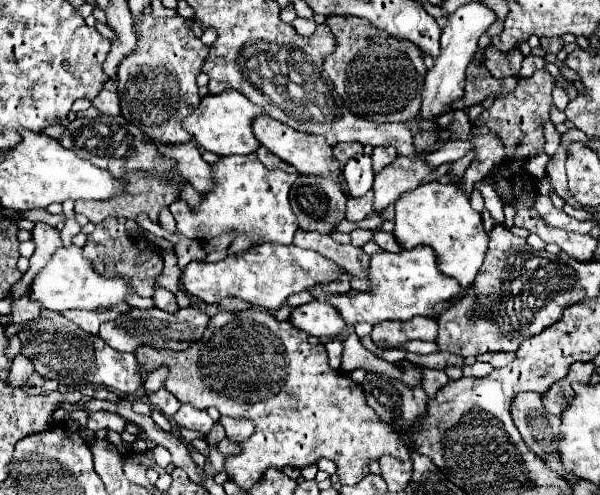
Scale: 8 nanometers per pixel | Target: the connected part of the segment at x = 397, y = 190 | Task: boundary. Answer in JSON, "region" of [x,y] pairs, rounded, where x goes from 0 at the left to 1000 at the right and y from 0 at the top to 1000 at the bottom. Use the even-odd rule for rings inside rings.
{"region":[[[665,315],[655,331],[625,352],[622,428],[638,428],[665,400],[665,392],[685,388],[692,376],[698,376],[715,347],[718,339],[708,331],[705,319],[682,323],[675,315]]]}

